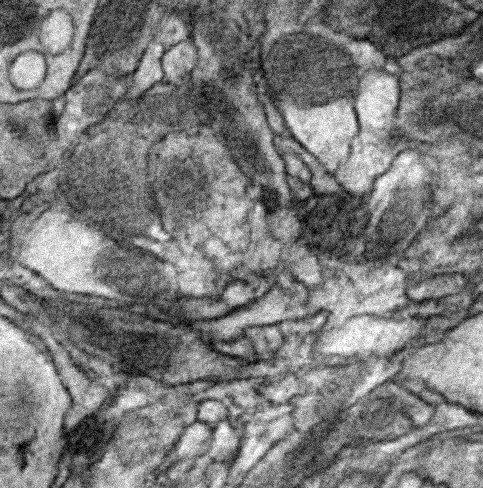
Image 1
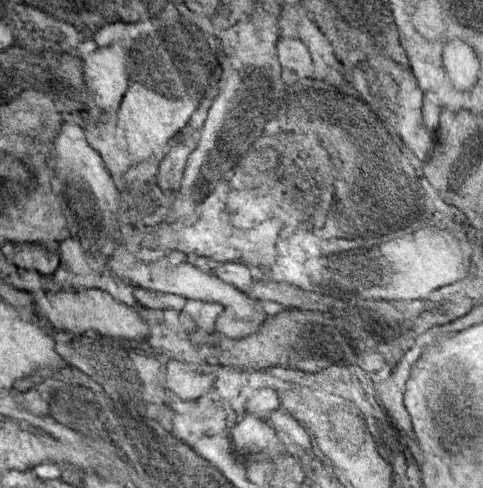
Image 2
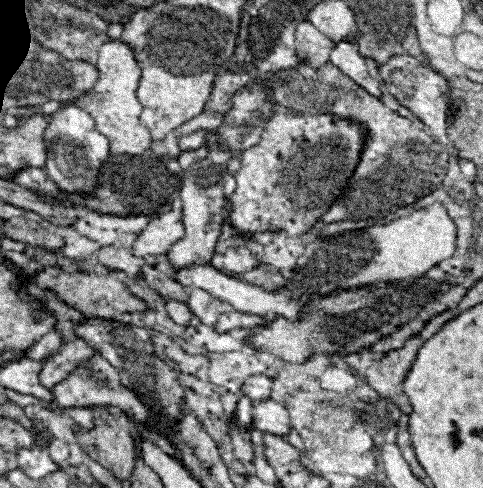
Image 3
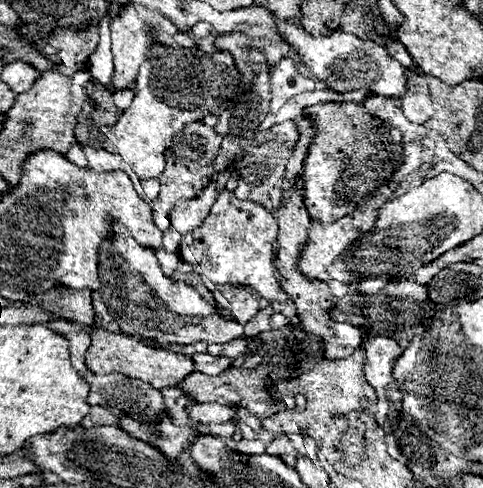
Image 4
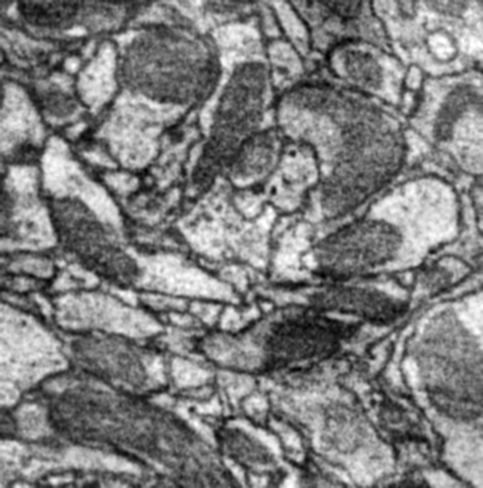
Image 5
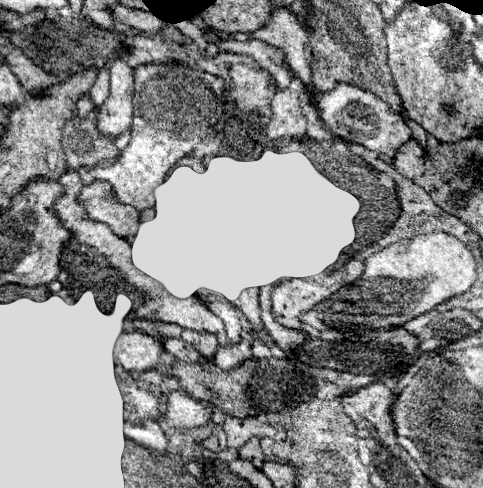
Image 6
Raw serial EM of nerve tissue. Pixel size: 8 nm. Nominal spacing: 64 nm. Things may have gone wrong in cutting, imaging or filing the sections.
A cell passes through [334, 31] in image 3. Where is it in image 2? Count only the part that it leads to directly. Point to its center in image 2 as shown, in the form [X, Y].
[289, 25]

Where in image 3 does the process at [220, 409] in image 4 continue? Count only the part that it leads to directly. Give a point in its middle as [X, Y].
[189, 364]

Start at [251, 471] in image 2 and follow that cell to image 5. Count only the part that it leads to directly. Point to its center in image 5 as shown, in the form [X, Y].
[257, 482]

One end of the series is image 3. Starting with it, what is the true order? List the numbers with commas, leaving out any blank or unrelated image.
3, 1, 2, 5, 6, 4

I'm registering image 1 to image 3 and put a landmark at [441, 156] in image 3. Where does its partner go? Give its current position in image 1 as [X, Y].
[60, 173]

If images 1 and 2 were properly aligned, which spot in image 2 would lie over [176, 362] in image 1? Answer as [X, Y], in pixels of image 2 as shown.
[301, 348]

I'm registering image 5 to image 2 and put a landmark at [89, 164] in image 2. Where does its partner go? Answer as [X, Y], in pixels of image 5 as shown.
[73, 175]

